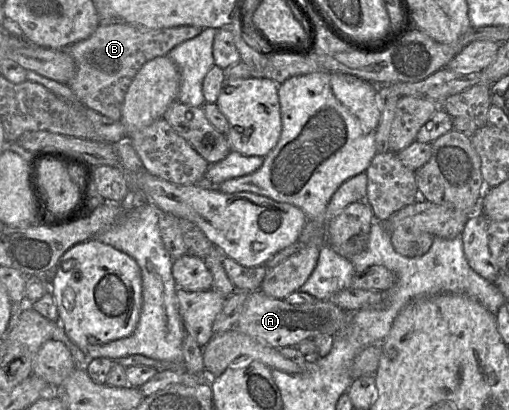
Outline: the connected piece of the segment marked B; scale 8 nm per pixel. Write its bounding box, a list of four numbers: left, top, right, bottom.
[66,19,203,120]

